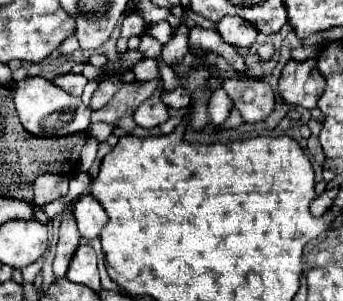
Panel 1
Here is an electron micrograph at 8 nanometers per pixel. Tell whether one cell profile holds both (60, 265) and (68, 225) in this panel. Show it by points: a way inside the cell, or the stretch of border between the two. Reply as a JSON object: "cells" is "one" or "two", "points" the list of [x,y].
{"cells":"one","points":[[68,246]]}

